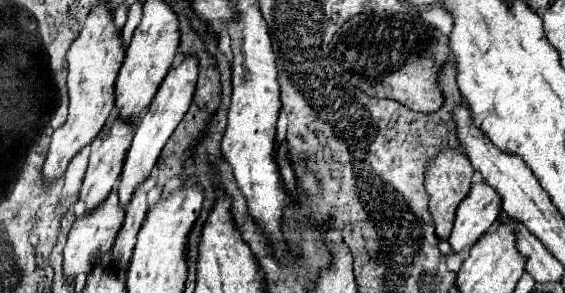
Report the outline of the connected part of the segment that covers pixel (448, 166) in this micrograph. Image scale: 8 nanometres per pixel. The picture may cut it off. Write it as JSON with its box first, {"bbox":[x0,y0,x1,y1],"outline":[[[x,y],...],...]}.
{"bbox":[425,150,473,240],"outline":[[[445,150],[427,168],[425,188],[431,196],[431,202],[429,202],[431,216],[433,216],[433,222],[435,222],[437,236],[441,240],[449,240],[449,236],[451,236],[455,210],[457,210],[457,206],[461,204],[461,200],[467,196],[467,192],[471,188],[471,176],[473,176],[473,166],[471,166],[469,158],[465,154],[461,154],[459,150]]]}

